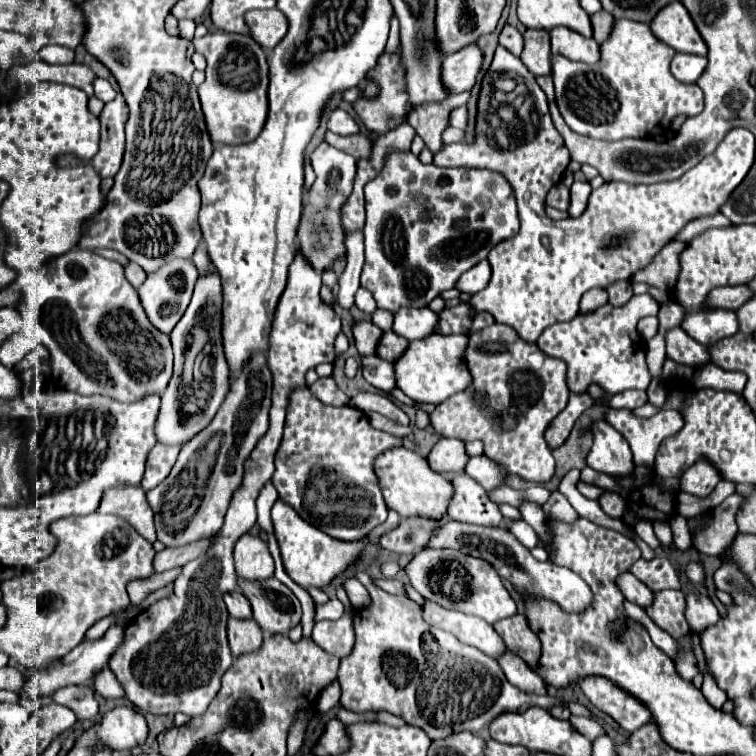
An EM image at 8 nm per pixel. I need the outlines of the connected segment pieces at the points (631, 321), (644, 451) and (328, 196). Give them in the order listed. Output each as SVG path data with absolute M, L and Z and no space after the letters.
M648 294L632 296L624 306L604 304L588 314L578 314L576 318L560 324L548 326L540 338L538 348L548 356L566 362L566 384L570 392L584 394L592 384L598 384L606 394L614 396L624 390L646 390L652 376L646 366L646 342L638 334L636 324L644 316L656 316L658 304Z
M608 410L608 422L626 436L636 464L654 466L658 446L664 438L676 434L684 420L678 410L660 410L652 418L636 418L630 410Z
M322 142L310 154L310 162L316 172L316 180L312 188L306 192L306 202L304 202L304 210L298 226L298 252L308 260L308 264L316 272L324 272L324 270L330 270L338 258L346 256L340 210L348 200L348 196L352 194L352 184L356 176L356 158L348 156L342 150L330 148L328 144Z

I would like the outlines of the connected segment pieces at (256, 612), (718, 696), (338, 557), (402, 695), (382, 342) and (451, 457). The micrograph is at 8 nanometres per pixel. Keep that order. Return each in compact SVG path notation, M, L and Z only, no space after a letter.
M238 578L238 586L252 606L252 618L266 634L286 634L300 622L302 610L298 598L276 578Z
M702 670L702 674L704 674L702 694L704 694L706 702L708 702L712 708L720 710L720 708L722 708L722 704L726 702L726 696L724 696L724 692L720 692L720 688L716 688L716 682L712 680L712 676L708 676L704 670Z
M280 498L272 506L272 524L274 524L274 534L280 546L280 554L284 560L284 568L288 576L304 588L310 588L310 586L324 588L326 584L330 584L330 580L340 572L344 572L348 564L352 564L360 556L362 548L368 544L368 540L360 540L360 544L344 544L342 540L332 540L328 534L320 532L318 528L302 520L296 514L296 510L290 504L282 502Z
M358 570L354 576L368 588L372 602L370 606L354 612L354 636L356 636L354 648L350 656L340 660L340 670L338 670L338 680L342 684L340 704L344 708L352 712L386 710L390 714L400 716L406 724L422 728L432 740L436 740L460 730L476 734L480 728L488 726L490 720L494 720L498 714L506 710L522 712L530 706L542 706L546 710L556 705L566 706L556 698L518 690L506 680L494 658L482 654L472 646L464 646L450 632L428 626L420 616L420 604L408 600L406 596L394 596L376 588L372 584L372 578L362 570Z
M384 332L382 338L378 340L376 356L382 360L388 360L388 362L396 362L406 348L408 348L408 340L396 336L394 332Z
M442 438L432 452L428 454L428 466L434 472L464 472L464 466L468 462L468 456L464 452L464 444L454 438Z

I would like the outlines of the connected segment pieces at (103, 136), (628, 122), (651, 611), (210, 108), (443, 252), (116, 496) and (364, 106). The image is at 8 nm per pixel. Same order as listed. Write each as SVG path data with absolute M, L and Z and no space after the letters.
M116 98L104 104L100 112L100 148L90 160L90 166L102 178L114 178L120 170L124 156L124 126L128 120L128 104L124 98Z
M616 18L610 36L600 46L600 60L596 64L572 62L564 56L552 56L552 78L556 88L556 104L564 122L578 134L598 140L622 140L622 138L654 138L670 128L670 122L678 114L696 116L704 110L704 94L698 86L676 80L670 72L670 60L676 52L660 42L648 24L640 24L628 18Z
M680 590L656 592L654 604L646 608L646 614L654 620L656 626L666 630L672 638L690 632L688 622L684 620L684 594Z
M206 34L194 40L194 48L208 60L206 80L198 86L198 96L212 144L246 144L264 128L268 114L268 64L264 50L244 34Z
M392 150L380 174L364 188L366 192L366 260L360 276L362 288L372 292L378 308L398 312L400 308L424 308L440 296L442 290L454 288L456 280L488 256L500 242L514 238L520 230L516 198L510 182L494 170L480 168L440 168L422 164L410 150Z
M120 486L120 488L114 488L112 492L108 492L108 496L102 500L98 510L106 512L106 514L122 516L136 528L138 534L142 534L142 538L146 538L148 542L156 542L152 508L144 500L144 496L146 496L146 492L140 486L136 486L136 488Z
M400 50L394 54L382 52L376 66L368 72L366 80L372 80L374 84L378 84L378 94L374 98L366 98L364 94L358 96L358 100L354 102L354 110L362 122L362 126L368 132L374 132L376 136L384 136L390 130L394 130L396 126L400 126L404 122L404 118L408 116L408 90L406 90L406 68L402 64L402 54Z

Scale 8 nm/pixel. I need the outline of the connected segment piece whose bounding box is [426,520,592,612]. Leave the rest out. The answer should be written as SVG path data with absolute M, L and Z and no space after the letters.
M444 520L434 530L434 536L428 540L426 548L454 548L462 554L482 558L492 564L500 578L510 580L518 592L532 592L542 598L550 598L568 612L582 612L592 602L592 592L588 584L584 584L584 580L576 572L550 562L534 560L530 550L524 548L506 528L476 528L472 524Z

